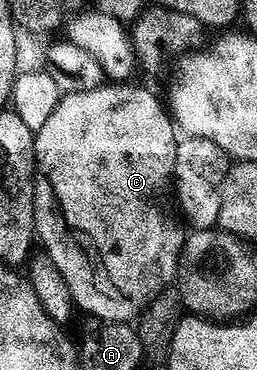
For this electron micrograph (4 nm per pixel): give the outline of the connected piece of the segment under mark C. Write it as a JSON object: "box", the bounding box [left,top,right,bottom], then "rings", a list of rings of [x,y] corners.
{"box":[34,83,185,323],"rings":[[[104,83],[93,91],[64,93],[60,96],[57,107],[53,107],[53,115],[49,115],[49,120],[41,128],[34,130],[35,203],[41,203],[49,215],[51,203],[45,205],[45,191],[55,191],[73,223],[81,223],[83,227],[95,229],[103,221],[105,235],[113,229],[111,233],[115,239],[115,249],[125,251],[115,253],[115,263],[107,261],[109,275],[117,289],[121,289],[125,299],[95,299],[99,303],[91,301],[91,305],[103,309],[97,309],[97,319],[100,322],[127,323],[138,318],[146,305],[162,289],[168,288],[174,282],[175,268],[185,236],[184,226],[179,221],[180,226],[175,222],[175,217],[167,206],[167,185],[169,189],[173,181],[177,142],[175,133],[177,134],[176,128],[170,114],[165,110],[164,102],[162,105],[149,90],[141,89],[135,86],[135,83]]]}

